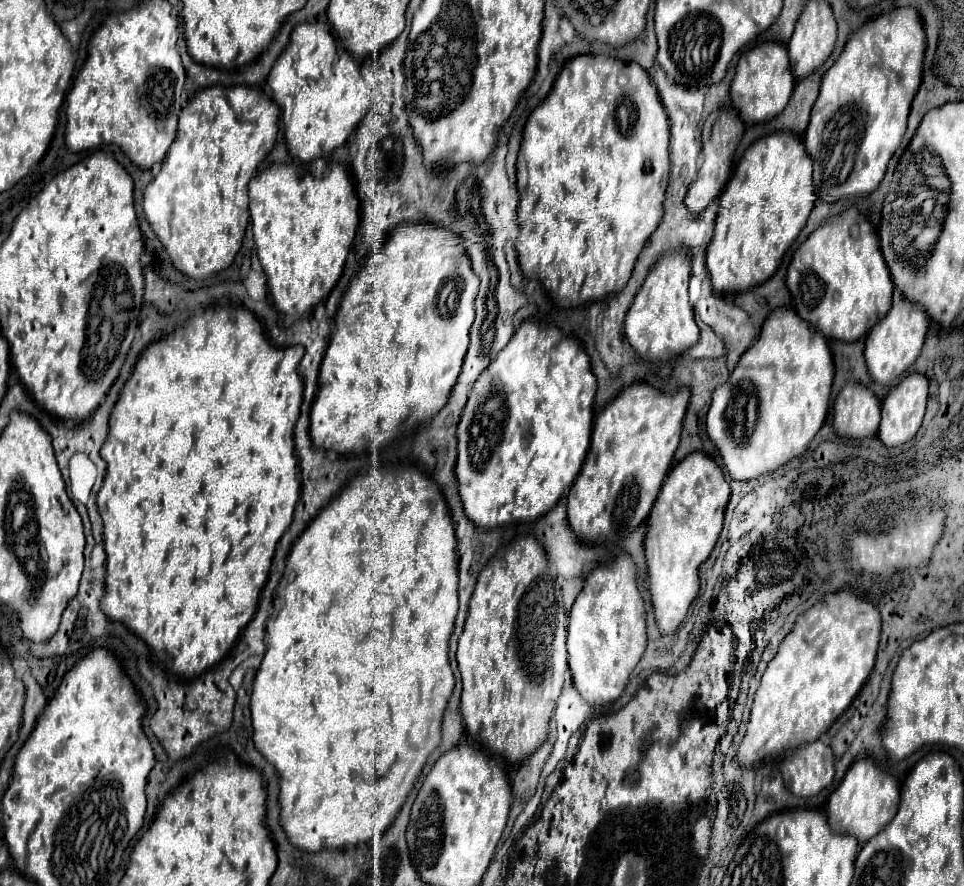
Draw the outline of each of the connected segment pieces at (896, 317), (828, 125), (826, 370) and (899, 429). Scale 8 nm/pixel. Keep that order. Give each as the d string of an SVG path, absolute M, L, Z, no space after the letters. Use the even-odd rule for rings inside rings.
M897 301L893 303L891 311L883 321L871 329L865 341L865 361L867 361L867 371L871 379L879 385L891 385L895 383L919 357L921 347L925 343L925 335L929 329L929 317L923 311L923 307L911 303L911 301Z
M913 7L893 9L891 13L865 23L849 37L843 53L823 77L821 95L813 105L811 121L805 131L805 149L813 159L813 185L819 197L833 203L841 197L865 197L877 189L887 171L889 159L901 145L901 139L907 131L911 101L921 83L923 53L925 31L919 13Z
M775 309L763 323L759 339L743 353L739 367L731 373L731 379L717 387L713 403L707 413L707 433L717 445L733 479L749 481L765 473L773 473L789 459L805 455L809 443L827 419L833 385L833 359L827 339L811 329L795 311ZM739 381L751 381L761 395L761 417L755 431L745 443L735 443L727 423L725 409L733 399L733 385Z
M911 373L887 395L877 433L885 447L897 447L915 437L925 415L927 393L927 377Z

